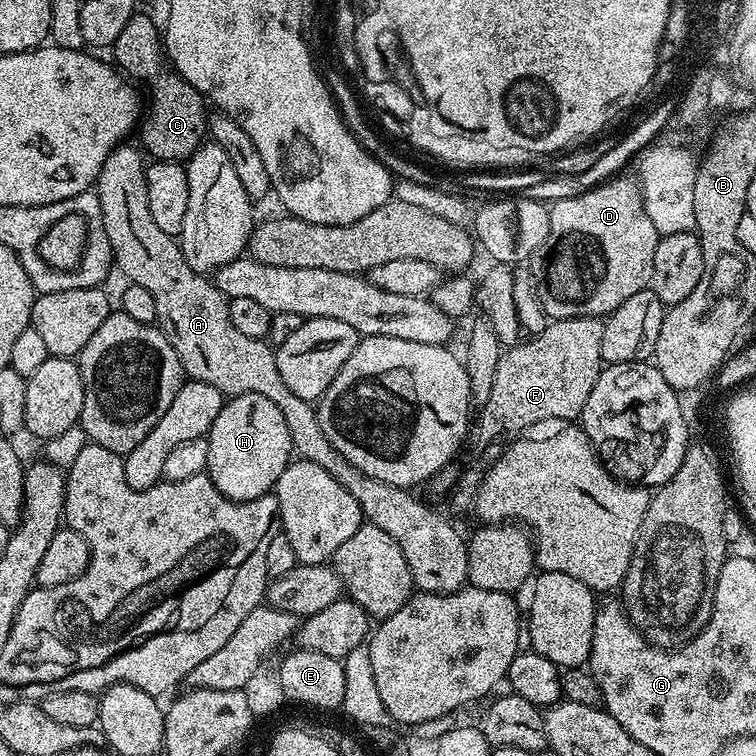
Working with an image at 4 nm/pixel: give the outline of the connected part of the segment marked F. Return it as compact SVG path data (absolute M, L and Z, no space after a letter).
M595 316L566 318L553 320L547 326L549 328L542 329L533 340L521 339L520 343L505 347L501 351L498 366L494 370L494 386L490 390L490 398L486 398L486 402L479 405L478 415L474 420L474 440L476 436L478 447L488 448L491 444L498 443L503 436L515 437L517 434L527 433L524 431L531 424L540 424L543 420L579 421L586 406L586 398L590 398L590 390L594 390L594 382L598 382L602 371L604 320Z

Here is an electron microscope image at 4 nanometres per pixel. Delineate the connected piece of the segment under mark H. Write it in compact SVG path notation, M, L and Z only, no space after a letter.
M242 394L225 402L218 418L214 418L214 426L210 426L207 444L206 474L228 500L253 500L269 495L294 456L292 435L282 410L270 398L262 398L262 394Z

